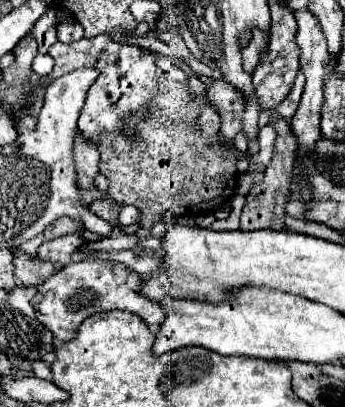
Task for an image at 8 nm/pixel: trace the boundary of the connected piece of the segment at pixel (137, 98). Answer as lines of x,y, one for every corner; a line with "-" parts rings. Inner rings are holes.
108,34
96,36
96,38
82,38
72,44
56,42
48,50
48,54
54,58
54,70
52,70
52,74
48,74
40,80
44,88
50,84
50,80
54,80
62,74
68,74
76,68
94,66
100,70
100,76
92,84
86,104
82,108
82,116
80,116
80,132
94,144
98,142
100,134
118,132
120,128
126,126
122,112
144,110
144,104
152,98
152,94
158,92
156,80
160,78
162,70
154,64
154,56
134,44
116,42

